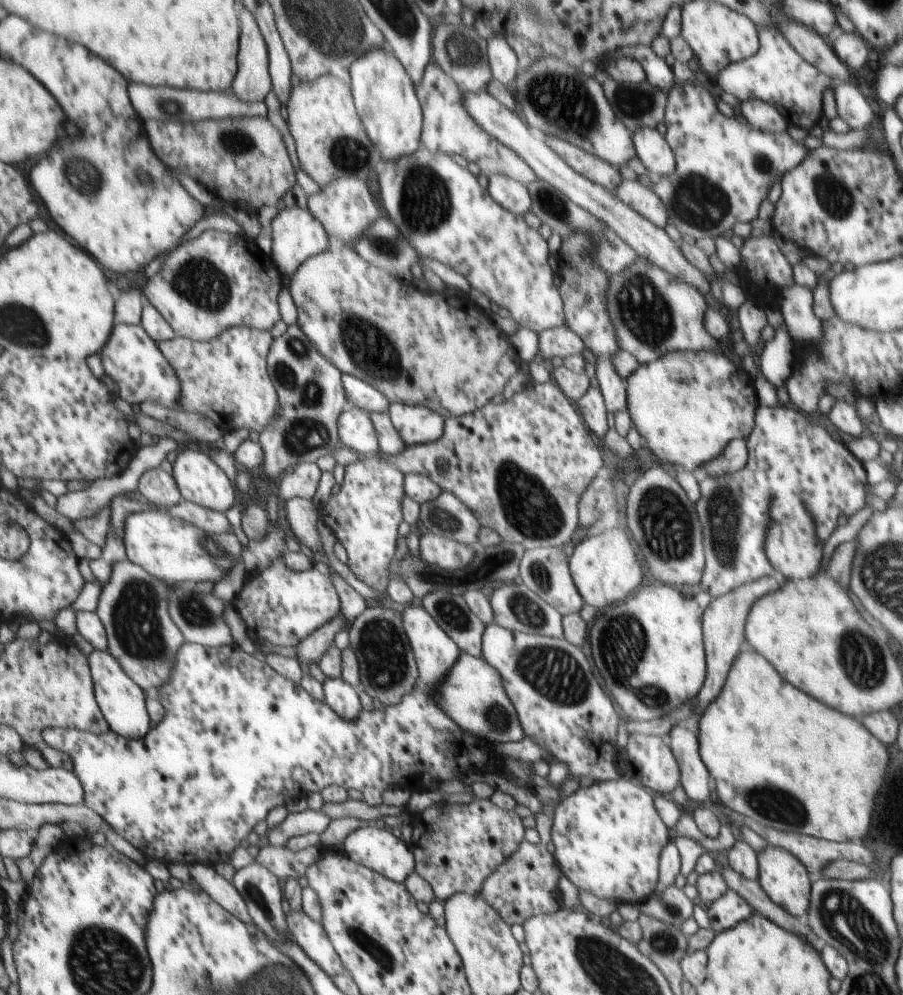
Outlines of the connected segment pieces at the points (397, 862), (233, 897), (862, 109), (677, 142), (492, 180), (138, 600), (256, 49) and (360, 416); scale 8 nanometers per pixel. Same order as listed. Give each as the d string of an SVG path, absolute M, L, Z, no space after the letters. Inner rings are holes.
M375 824L350 833L344 850L354 862L397 883L404 884L410 872L414 872L414 856L406 844Z
M198 863L191 867L191 871L194 881L214 900L222 903L227 911L241 918L243 922L251 925L256 924L244 895L232 881L230 882L224 876L220 876L214 869L214 865Z
M837 82L833 86L833 93L839 117L850 129L858 130L870 125L874 118L874 110L854 85L855 82Z
M694 81L676 82L671 88L671 91L667 96L662 124L664 126L663 133L665 138L668 140L669 145L673 149L673 153L676 155L676 172L668 176L663 176L662 178L658 178L652 186L652 190L656 193L656 196L660 198L660 200L663 200L664 206L667 210L668 220L677 227L678 232L684 239L688 239L693 242L706 237L715 239L716 237L726 236L726 232L730 232L730 230L732 230L732 226L734 226L736 222L750 222L750 220L754 220L754 218L758 216L760 202L768 196L768 190L770 190L772 182L774 182L774 180L780 180L780 176L782 176L782 174L786 174L795 166L800 165L801 162L808 156L810 151L804 145L803 140L797 141L792 139L787 130L781 133L761 131L754 128L746 121L740 122L740 120L737 120L735 116L724 116L724 113L720 112L720 110L716 108L716 100L712 98L712 94L710 94L706 88L702 88L702 84Z
M493 174L485 179L489 194L500 206L506 206L506 210L522 216L531 210L531 196L527 185L501 174Z
M126 559L113 564L110 582L104 587L101 594L98 611L109 632L110 652L149 694L160 693L161 688L173 678L172 674L182 647L189 642L171 613L171 584L171 582L154 576L143 566Z
M246 6L241 11L241 70L234 91L244 102L264 102L274 90L269 44L257 16Z
M350 406L342 413L340 436L343 443L361 455L378 453L380 442L369 411Z

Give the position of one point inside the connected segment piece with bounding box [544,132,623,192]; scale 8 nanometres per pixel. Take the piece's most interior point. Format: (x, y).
(596, 169)

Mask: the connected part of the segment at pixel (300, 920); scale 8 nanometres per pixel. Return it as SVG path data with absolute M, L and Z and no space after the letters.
M288 909L289 930L300 946L333 978L348 972L323 923L314 920L304 909Z

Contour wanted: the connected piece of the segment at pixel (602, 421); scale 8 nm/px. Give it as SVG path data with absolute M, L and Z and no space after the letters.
M590 385L577 401L590 430L604 438L608 430L608 411L600 389Z

